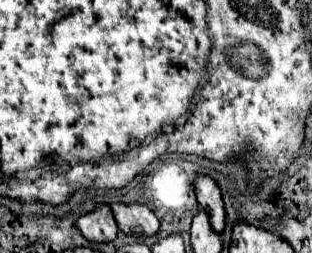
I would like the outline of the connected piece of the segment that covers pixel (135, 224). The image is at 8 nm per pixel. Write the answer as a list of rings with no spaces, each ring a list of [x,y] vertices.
[[[111,203],[111,211],[123,233],[153,235],[159,229],[159,219],[143,203]]]

